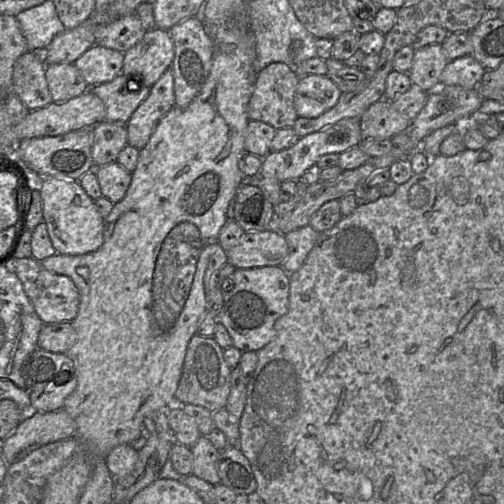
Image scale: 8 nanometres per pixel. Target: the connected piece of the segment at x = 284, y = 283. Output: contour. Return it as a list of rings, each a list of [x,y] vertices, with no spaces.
[[[264,266],[264,267],[255,267],[249,269],[236,269],[232,274],[232,279],[234,281],[234,287],[229,292],[223,292],[224,302],[218,318],[219,323],[221,323],[229,333],[233,346],[239,349],[242,352],[257,352],[267,345],[272,338],[274,337],[274,324],[278,318],[285,315],[289,308],[289,274],[282,268],[282,266]]]

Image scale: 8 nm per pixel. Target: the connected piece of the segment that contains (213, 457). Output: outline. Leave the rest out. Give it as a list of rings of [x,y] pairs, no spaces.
[[[200,436],[190,447],[192,453],[192,474],[211,485],[220,483],[217,470],[219,451],[212,445],[208,437]]]

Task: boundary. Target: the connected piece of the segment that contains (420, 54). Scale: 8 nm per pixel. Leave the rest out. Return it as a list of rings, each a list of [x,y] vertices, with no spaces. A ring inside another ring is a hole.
[[[441,44],[425,46],[415,51],[409,77],[415,86],[429,91],[440,83],[440,76],[448,62]]]

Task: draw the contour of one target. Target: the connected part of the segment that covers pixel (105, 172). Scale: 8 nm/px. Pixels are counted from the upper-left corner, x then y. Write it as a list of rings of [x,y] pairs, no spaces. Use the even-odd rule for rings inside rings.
[[[115,161],[95,168],[95,174],[103,197],[113,204],[123,199],[131,183],[130,172]]]

